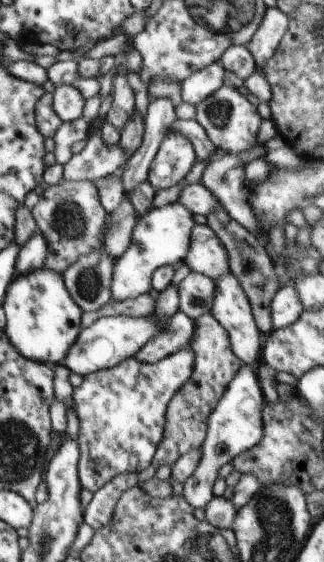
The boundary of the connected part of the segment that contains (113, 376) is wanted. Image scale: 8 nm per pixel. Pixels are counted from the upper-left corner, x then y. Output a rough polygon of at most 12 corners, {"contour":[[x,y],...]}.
{"contour":[[191,345],[73,387],[81,489],[150,466]]}

